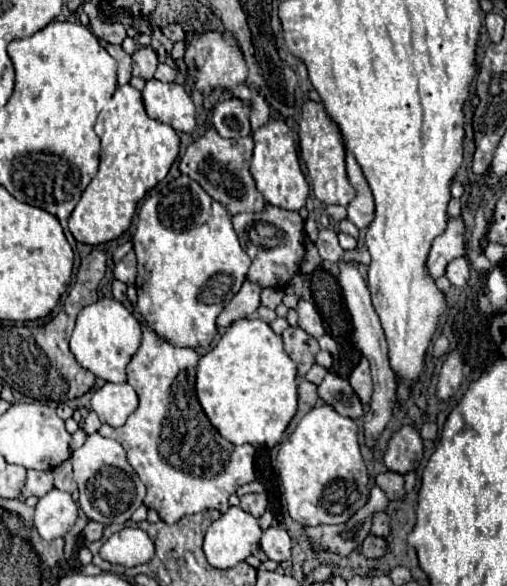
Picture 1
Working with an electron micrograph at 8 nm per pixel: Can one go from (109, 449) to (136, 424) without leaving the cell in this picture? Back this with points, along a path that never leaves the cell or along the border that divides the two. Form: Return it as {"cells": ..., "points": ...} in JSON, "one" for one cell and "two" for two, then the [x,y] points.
{"cells":"two","points":[[98,433],[105,438],[117,440],[127,451],[129,464],[135,469],[137,476],[146,488],[144,505]]}

